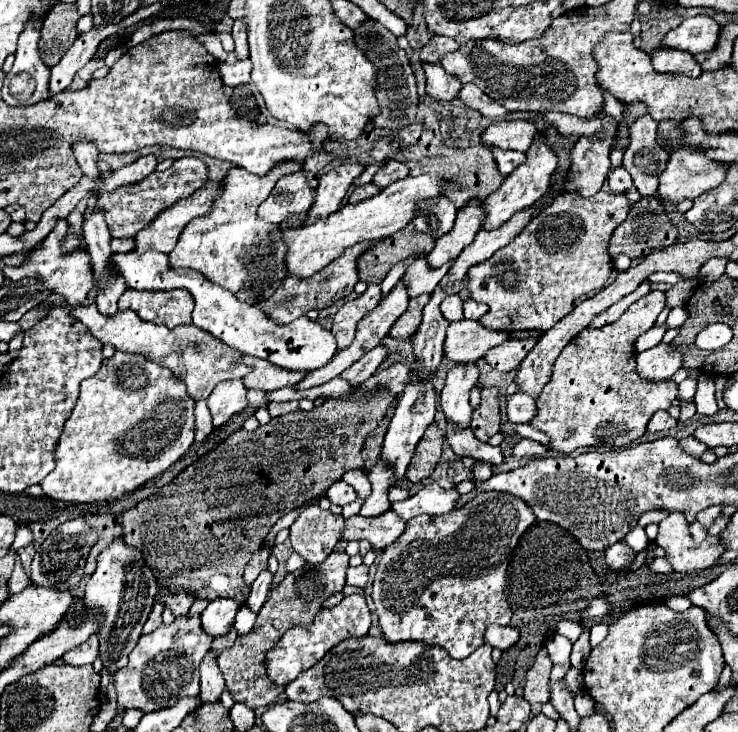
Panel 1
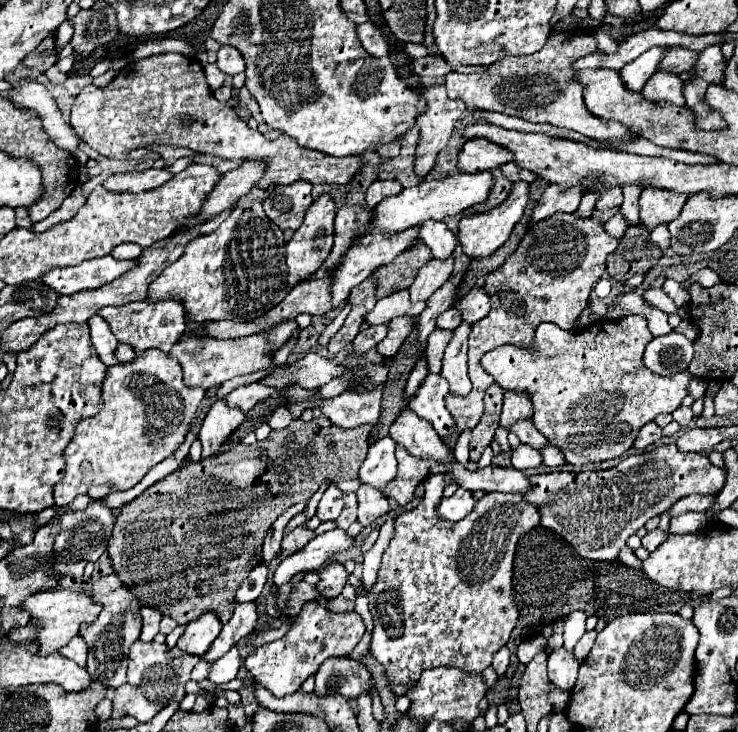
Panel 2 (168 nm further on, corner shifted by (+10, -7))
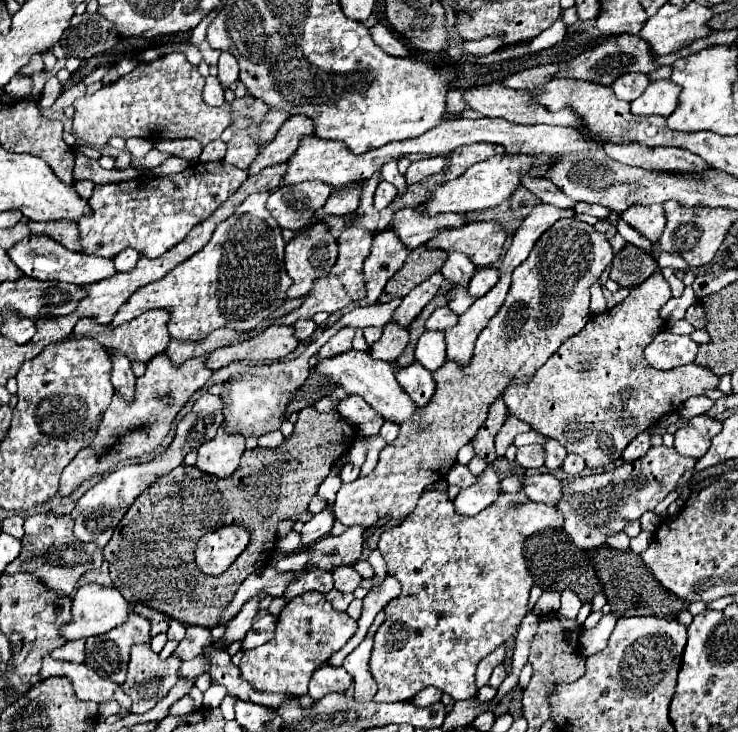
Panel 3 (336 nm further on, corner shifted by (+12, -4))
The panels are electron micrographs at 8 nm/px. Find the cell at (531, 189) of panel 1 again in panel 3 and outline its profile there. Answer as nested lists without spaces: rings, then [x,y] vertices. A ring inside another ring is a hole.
[[[468,222],[460,228],[436,232],[436,236],[426,246],[468,254],[478,268],[484,268],[500,258],[504,240],[506,230],[500,222]]]

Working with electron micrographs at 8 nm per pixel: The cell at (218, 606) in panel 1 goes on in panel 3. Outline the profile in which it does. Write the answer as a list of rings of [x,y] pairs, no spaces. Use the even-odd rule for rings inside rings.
[[[186,626],[186,638],[178,644],[176,656],[182,660],[192,660],[202,654],[204,646],[212,642],[212,632],[210,628],[204,626]]]

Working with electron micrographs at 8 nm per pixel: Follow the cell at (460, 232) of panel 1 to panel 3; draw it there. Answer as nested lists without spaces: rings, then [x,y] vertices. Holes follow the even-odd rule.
[[[438,272],[438,274],[432,274],[428,280],[424,280],[422,284],[418,284],[404,300],[402,304],[396,308],[394,312],[394,322],[398,322],[400,326],[408,328],[410,322],[420,314],[420,310],[436,296],[440,284],[444,282],[444,276]]]

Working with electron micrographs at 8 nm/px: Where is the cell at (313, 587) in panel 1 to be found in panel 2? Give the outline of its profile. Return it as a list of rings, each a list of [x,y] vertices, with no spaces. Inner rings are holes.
[[[332,561],[326,569],[320,571],[320,583],[316,585],[316,589],[320,591],[320,595],[324,599],[334,599],[342,593],[344,585],[348,583],[348,571],[344,569],[342,563]]]

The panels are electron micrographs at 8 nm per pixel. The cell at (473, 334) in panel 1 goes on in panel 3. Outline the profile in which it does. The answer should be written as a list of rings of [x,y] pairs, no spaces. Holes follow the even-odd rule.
[[[426,330],[416,346],[416,360],[430,372],[438,370],[446,362],[446,344],[444,344],[444,332]]]

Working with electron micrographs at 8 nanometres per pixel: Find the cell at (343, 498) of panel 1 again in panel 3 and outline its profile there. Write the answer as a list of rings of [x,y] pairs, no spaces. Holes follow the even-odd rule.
[[[326,506],[322,512],[314,514],[314,516],[304,524],[304,528],[302,528],[302,546],[300,546],[300,548],[310,546],[310,544],[314,544],[316,540],[328,536],[332,524],[334,524],[334,508],[332,508],[332,506]]]

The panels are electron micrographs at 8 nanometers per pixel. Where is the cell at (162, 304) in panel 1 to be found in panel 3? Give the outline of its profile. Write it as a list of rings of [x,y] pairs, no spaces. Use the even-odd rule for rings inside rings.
[[[148,310],[148,312],[140,314],[136,320],[130,320],[128,324],[120,324],[116,328],[112,328],[108,324],[96,324],[96,320],[92,320],[90,316],[88,318],[84,316],[84,318],[78,320],[78,324],[74,328],[74,334],[76,336],[80,336],[80,334],[92,336],[104,348],[116,348],[116,350],[124,352],[130,360],[148,362],[152,356],[164,352],[164,348],[170,342],[170,336],[168,336],[168,310]]]

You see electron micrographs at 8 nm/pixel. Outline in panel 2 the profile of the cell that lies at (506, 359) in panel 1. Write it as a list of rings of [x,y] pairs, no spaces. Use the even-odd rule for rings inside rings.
[[[628,315],[622,319],[604,317],[582,331],[564,331],[552,323],[542,323],[534,339],[536,351],[522,351],[522,347],[502,345],[482,357],[482,367],[502,389],[528,393],[534,405],[532,423],[536,429],[548,437],[550,445],[564,453],[568,463],[586,465],[624,455],[646,423],[654,421],[660,413],[674,413],[688,395],[688,383],[694,379],[692,373],[682,371],[678,375],[660,377],[644,367],[642,355],[650,341],[652,333],[642,315]]]

